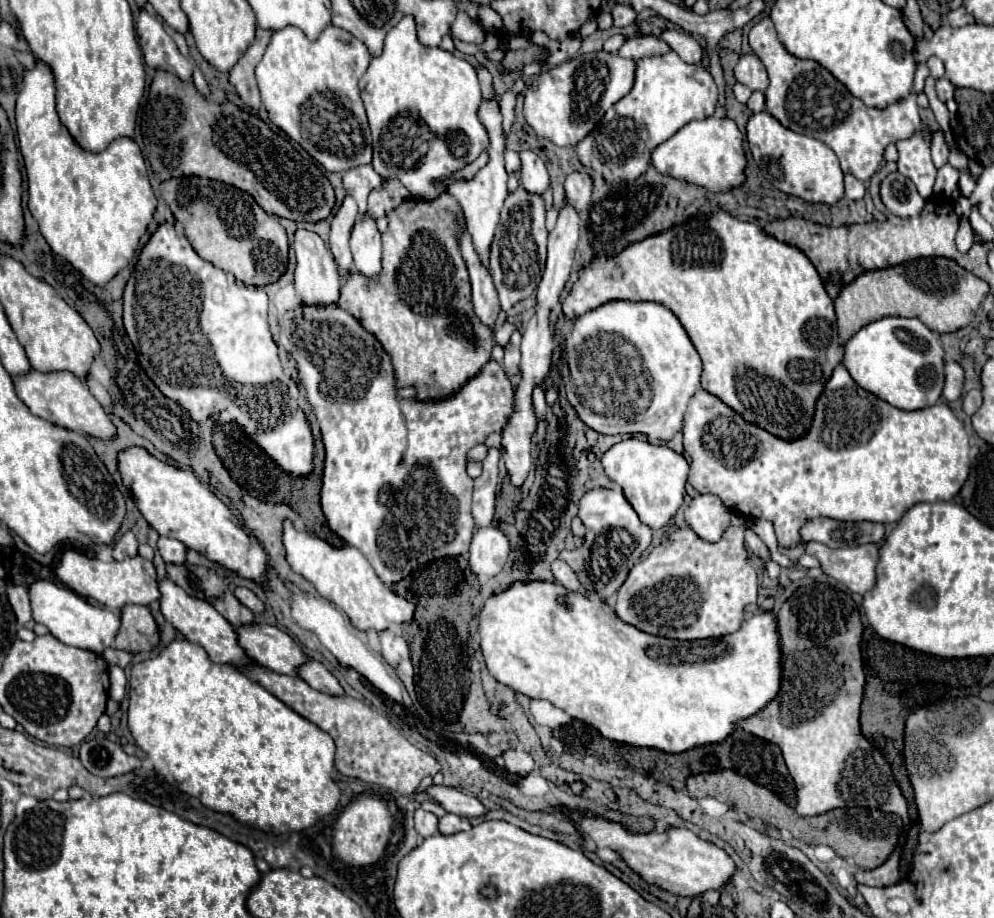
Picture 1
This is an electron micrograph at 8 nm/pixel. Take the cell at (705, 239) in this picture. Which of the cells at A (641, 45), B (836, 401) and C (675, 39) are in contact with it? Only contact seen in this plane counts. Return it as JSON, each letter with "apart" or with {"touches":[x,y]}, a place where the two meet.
{"A":"apart","B":{"touches":[765,428]},"C":"apart"}

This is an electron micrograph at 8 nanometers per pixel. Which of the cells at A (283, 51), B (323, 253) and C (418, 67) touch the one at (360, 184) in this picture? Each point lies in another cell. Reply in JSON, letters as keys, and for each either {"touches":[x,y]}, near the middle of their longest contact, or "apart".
{"A":{"touches":[357,166]},"B":"apart","C":{"touches":[376,171]}}

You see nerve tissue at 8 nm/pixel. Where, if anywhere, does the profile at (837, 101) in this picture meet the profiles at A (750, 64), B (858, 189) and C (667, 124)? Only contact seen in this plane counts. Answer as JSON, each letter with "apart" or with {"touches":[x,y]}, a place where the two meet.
{"A":{"touches":[764,68]},"B":{"touches":[855,176]},"C":"apart"}

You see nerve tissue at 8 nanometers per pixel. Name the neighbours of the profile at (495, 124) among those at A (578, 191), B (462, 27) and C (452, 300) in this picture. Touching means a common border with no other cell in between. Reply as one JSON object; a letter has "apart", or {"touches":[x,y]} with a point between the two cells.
{"A":"apart","B":"apart","C":{"touches":[455,199]}}

